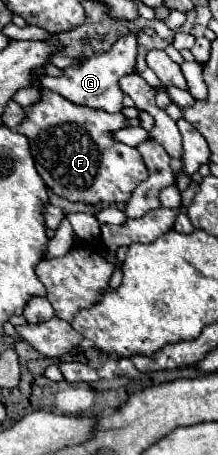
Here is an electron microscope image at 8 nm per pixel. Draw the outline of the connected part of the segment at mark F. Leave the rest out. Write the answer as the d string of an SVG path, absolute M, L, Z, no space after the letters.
M42 89L42 101L26 107L26 119L16 129L28 137L36 171L58 197L88 205L100 201L122 205L148 177L136 147L112 141L112 131L122 127L126 127L122 113L74 105L58 93Z

